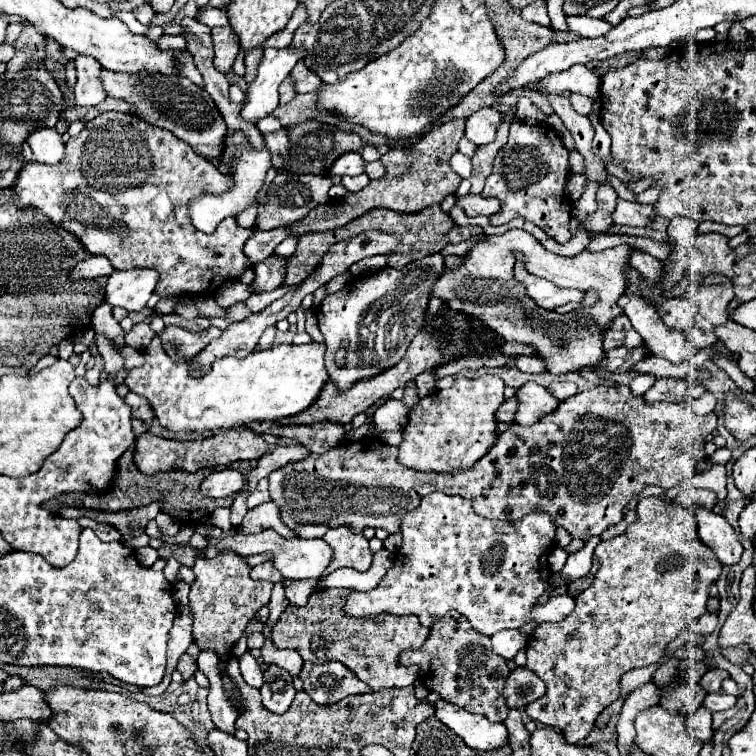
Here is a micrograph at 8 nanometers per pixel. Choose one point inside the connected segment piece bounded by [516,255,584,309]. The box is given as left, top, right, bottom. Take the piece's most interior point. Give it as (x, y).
(549, 296)

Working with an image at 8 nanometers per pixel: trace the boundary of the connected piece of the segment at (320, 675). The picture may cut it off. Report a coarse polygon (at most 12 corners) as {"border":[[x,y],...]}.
{"border":[[338,661],[304,663],[304,691],[318,705],[372,693]]}

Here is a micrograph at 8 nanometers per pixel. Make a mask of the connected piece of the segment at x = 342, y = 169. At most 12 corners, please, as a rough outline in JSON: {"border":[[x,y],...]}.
{"border":[[356,151],[340,155],[330,175],[360,175],[364,159]]}

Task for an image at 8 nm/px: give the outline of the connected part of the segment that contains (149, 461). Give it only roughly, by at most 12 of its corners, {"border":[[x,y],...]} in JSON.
{"border":[[242,429],[196,441],[138,435],[142,473],[198,471],[262,459],[270,445]]}

